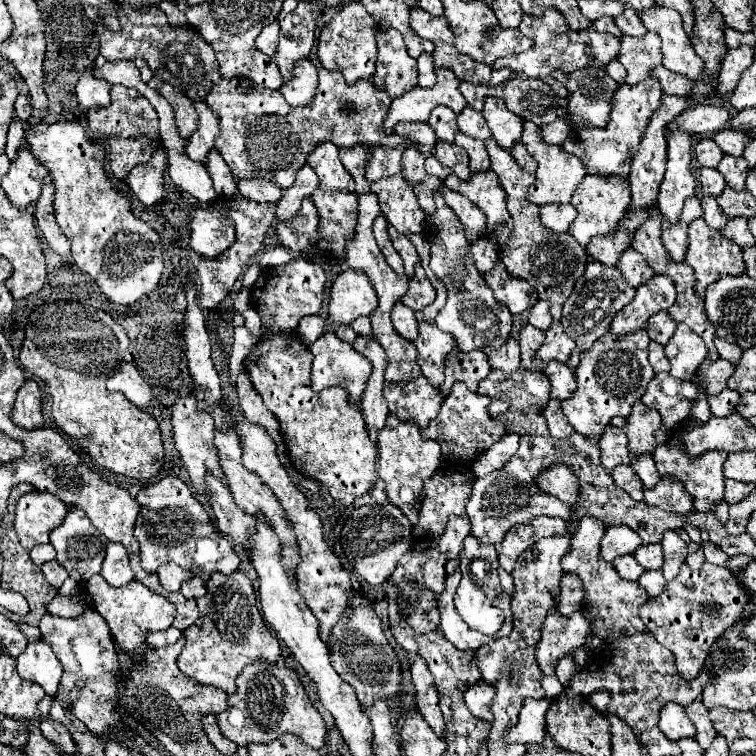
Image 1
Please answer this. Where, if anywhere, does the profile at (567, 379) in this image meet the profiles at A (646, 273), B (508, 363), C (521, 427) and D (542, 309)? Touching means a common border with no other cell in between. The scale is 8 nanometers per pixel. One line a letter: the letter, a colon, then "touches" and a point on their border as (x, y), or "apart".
A: apart
B: apart
C: touches (550, 383)
D: apart

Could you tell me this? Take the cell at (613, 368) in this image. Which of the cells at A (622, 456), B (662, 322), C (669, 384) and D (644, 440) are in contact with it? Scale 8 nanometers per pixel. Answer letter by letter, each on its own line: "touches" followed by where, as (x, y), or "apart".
A: touches (602, 433)
B: touches (648, 334)
C: touches (647, 386)
D: touches (624, 416)

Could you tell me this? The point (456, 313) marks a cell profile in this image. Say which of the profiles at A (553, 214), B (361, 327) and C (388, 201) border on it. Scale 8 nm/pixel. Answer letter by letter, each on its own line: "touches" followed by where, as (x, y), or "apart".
A: apart
B: apart
C: touches (424, 224)

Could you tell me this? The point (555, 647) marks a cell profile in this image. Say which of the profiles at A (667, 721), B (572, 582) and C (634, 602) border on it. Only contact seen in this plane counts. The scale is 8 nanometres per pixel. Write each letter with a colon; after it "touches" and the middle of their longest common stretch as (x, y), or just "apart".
A: apart
B: touches (570, 615)
C: touches (587, 619)

